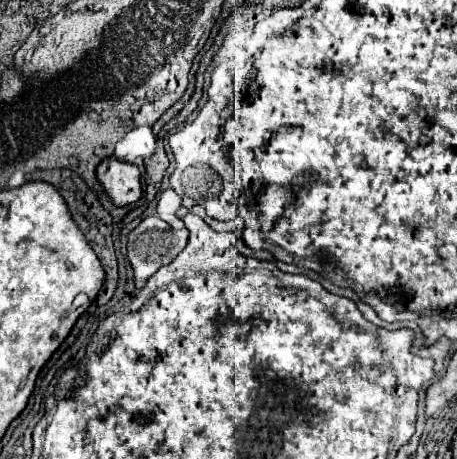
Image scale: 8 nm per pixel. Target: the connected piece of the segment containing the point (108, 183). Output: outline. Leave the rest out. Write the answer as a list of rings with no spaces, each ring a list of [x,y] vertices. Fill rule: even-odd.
[[[110,155],[98,165],[96,175],[106,193],[112,197],[114,205],[136,203],[142,195],[140,167],[136,163],[126,163]]]

